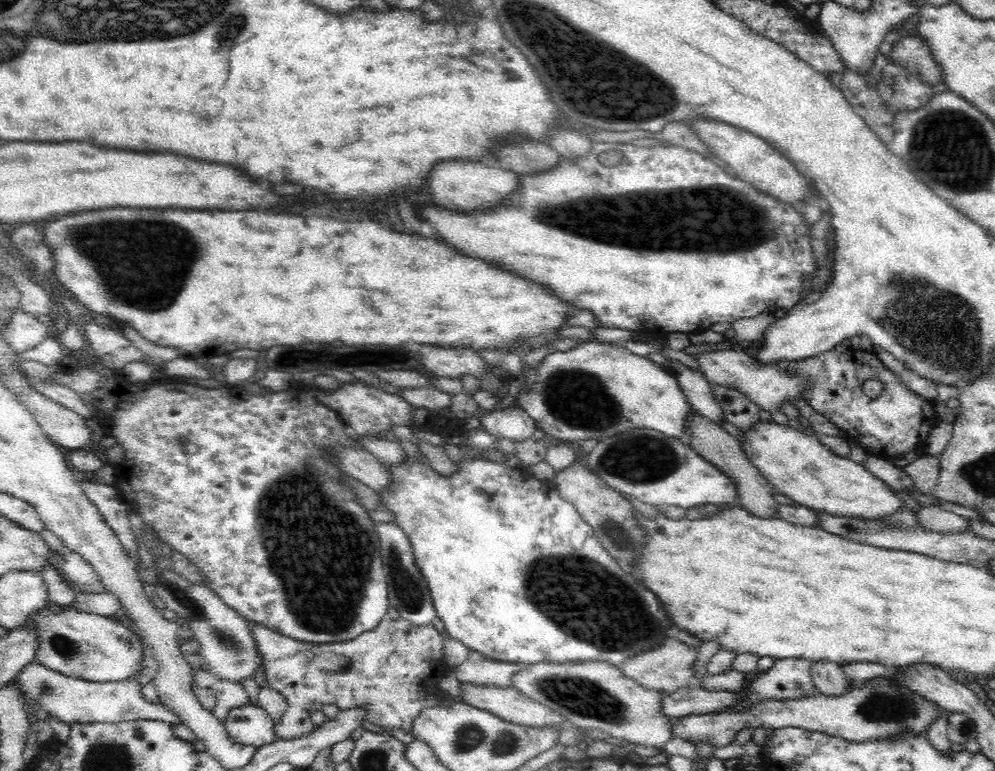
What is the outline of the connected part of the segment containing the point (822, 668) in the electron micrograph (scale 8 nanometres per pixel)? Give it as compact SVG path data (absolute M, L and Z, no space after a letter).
M830 660L813 662L810 674L817 693L826 696L842 696L850 688L850 680L844 675L842 665Z

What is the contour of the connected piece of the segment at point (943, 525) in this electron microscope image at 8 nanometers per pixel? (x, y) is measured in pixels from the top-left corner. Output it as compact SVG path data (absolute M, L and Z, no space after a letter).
M940 506L921 508L916 514L916 521L922 529L930 532L956 533L970 531L970 520L958 516Z

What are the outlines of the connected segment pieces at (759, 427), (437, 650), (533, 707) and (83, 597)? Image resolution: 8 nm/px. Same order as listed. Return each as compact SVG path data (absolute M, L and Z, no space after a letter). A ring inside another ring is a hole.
M760 420L760 422L750 431L744 432L741 429L740 431L744 434L744 438L740 441L740 445L742 445L742 449L744 449L746 457L752 461L752 465L756 465L756 469L760 471L760 474L766 477L766 480L772 485L775 493L785 494L788 498L794 501L794 504L806 506L807 508L813 509L817 512L828 512L828 514L832 514L834 516L846 516L848 518L858 518L862 520L884 519L885 517L894 515L899 509L907 509L903 499L899 498L897 494L893 492L893 489L886 484L886 482L874 476L874 474L872 474L863 464L858 464L847 457L841 457L834 454L827 446L824 446L820 443L820 441L818 441L818 439L816 439L816 435L806 435L806 433L802 433L799 429L780 425L773 420L770 420L767 423Z
M386 616L382 622L380 622L380 625L377 628L370 630L370 632L364 632L364 634L360 634L360 636L357 636L352 640L336 641L335 643L324 644L296 640L292 637L279 634L277 631L265 628L263 625L254 624L253 622L251 622L251 625L251 628L253 628L254 639L256 639L256 647L258 647L260 655L262 655L267 684L272 690L282 693L282 696L284 696L287 702L287 709L286 712L284 712L284 716L282 716L282 720L280 720L280 724L275 724L276 739L300 738L302 735L312 732L312 730L317 726L312 723L312 720L310 719L310 710L322 710L324 706L330 706L330 704L336 704L340 711L363 706L365 712L367 712L365 714L365 720L378 724L378 726L382 726L382 728L402 728L402 730L411 733L412 724L414 724L416 716L418 716L424 708L440 705L440 701L444 699L444 695L437 690L436 677L438 675L444 676L444 674L451 670L451 668L444 664L443 661L444 640L447 636L438 632L432 624L426 626L415 626L414 624L408 623L408 620L403 620L401 617L397 620L391 620Z
M460 682L464 702L522 726L569 726L564 715L523 695L516 687L498 688Z
M102 592L102 594L82 594L76 595L73 604L61 606L54 602L48 602L47 608L52 612L62 612L62 610L73 610L74 612L87 612L109 616L116 614L120 608L123 608L121 600L112 592Z

